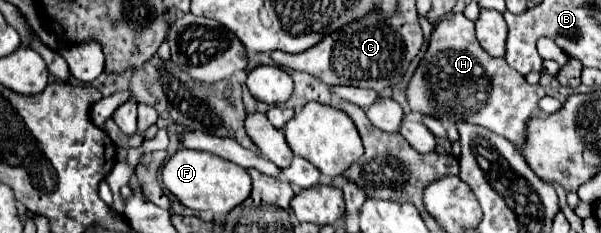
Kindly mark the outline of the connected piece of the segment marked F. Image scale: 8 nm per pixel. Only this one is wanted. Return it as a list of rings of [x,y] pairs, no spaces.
[[[178,150],[162,168],[162,182],[172,192],[180,204],[184,204],[190,210],[212,210],[214,214],[226,216],[234,206],[242,204],[252,190],[252,182],[248,172],[230,162],[222,160],[220,156],[214,156],[210,152],[194,152],[194,150]]]

